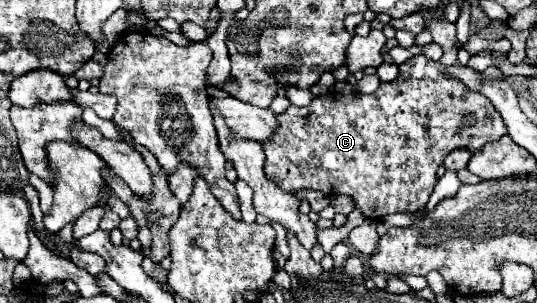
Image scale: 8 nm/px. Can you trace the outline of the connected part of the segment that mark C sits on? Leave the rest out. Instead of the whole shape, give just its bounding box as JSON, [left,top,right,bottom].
[262,55,506,219]

